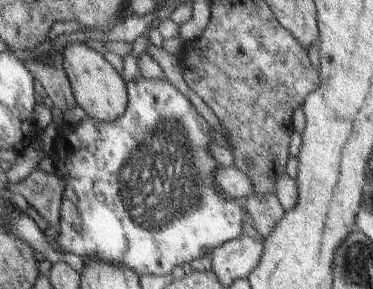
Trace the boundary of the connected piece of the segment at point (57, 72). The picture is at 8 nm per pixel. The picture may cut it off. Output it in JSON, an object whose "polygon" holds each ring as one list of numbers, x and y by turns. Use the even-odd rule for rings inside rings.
{"polygon":[[30,60,26,61,26,70,29,70,30,74,36,77,48,99,58,109,64,111,77,105,66,81,63,68]]}

